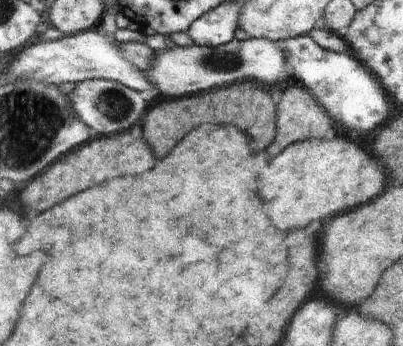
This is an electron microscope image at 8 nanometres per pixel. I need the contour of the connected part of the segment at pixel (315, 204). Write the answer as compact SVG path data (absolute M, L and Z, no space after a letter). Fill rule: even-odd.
M338 134L330 139L298 141L288 146L284 154L274 156L268 168L260 174L260 196L264 200L270 198L270 214L278 230L302 228L314 220L322 220L324 216L340 214L344 210L352 210L360 204L366 205L366 202L374 200L384 190L384 180L386 180L384 169L386 168L383 162L380 162L376 156L370 158L370 154L364 148Z

